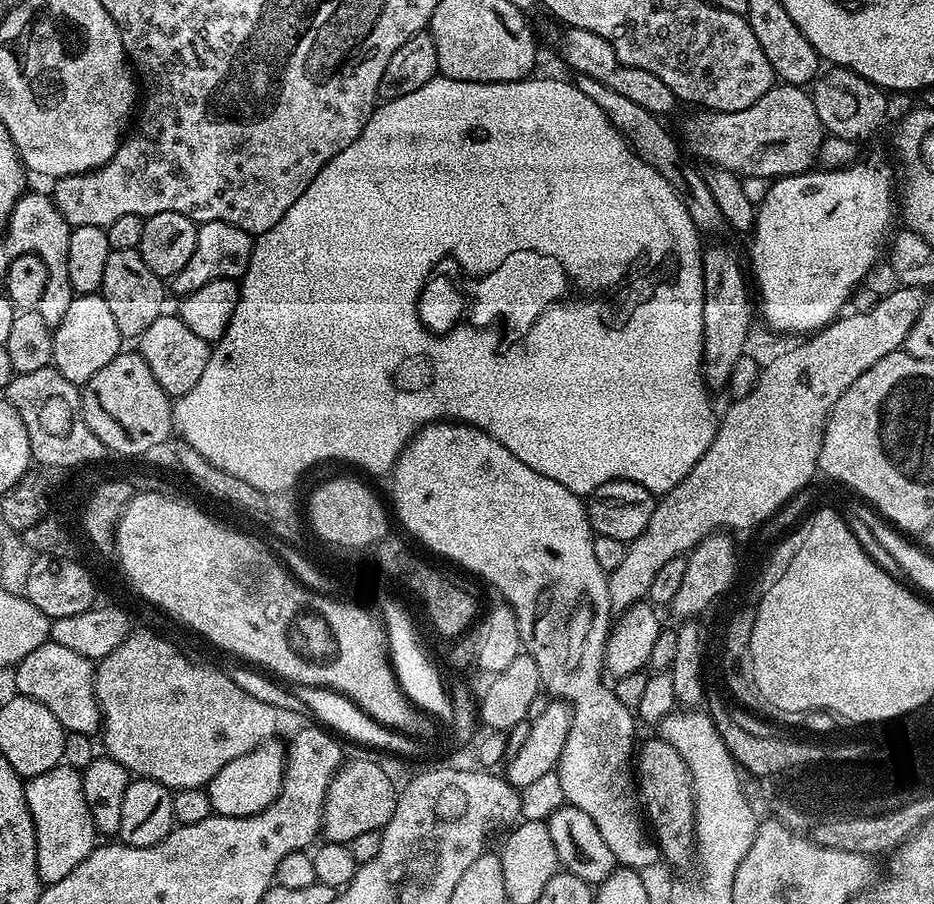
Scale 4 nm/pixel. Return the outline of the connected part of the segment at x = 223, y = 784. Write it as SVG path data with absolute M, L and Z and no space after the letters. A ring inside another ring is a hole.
M273 738L265 744L259 744L250 754L242 754L242 758L234 758L206 786L210 806L213 813L218 816L257 816L260 812L265 812L280 797L282 782L284 781L284 769L286 767L286 748L283 743L279 744L279 739Z

